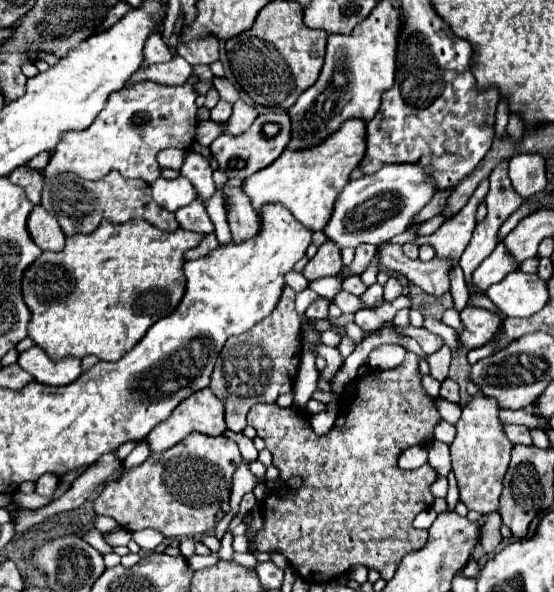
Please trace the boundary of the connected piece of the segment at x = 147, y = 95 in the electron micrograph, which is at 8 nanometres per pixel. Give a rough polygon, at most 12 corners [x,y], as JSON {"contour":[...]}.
{"contour":[[191,83],[113,93],[65,133],[45,177],[153,183],[161,149],[193,145]]}

